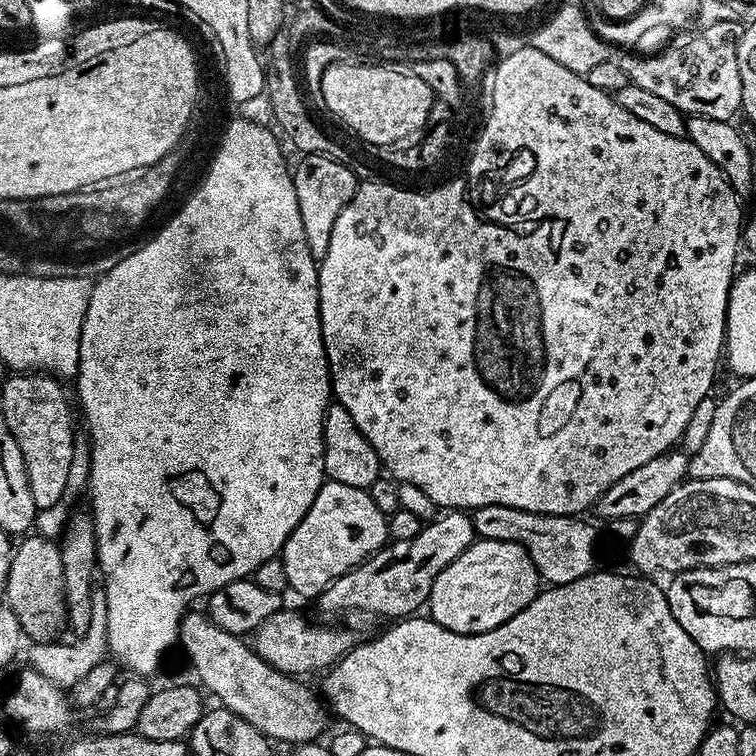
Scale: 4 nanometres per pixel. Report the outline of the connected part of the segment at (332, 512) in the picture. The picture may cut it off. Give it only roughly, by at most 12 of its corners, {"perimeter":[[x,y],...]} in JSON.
{"perimeter":[[328,480],[284,544],[319,597],[389,543],[368,491]]}

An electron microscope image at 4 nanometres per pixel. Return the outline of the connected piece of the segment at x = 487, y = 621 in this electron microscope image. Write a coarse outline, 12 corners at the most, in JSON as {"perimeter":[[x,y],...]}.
{"perimeter":[[477,539],[426,608],[446,630],[502,626],[542,591],[520,544]]}

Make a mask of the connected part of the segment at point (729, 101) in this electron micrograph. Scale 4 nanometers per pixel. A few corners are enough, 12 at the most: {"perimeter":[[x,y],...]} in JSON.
{"perimeter":[[734,21],[623,61],[688,116],[741,111]]}

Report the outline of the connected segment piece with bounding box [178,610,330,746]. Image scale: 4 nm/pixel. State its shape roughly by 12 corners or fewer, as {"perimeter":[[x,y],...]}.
{"perimeter":[[203,611],[180,619],[196,676],[269,741],[310,744],[329,709]]}

